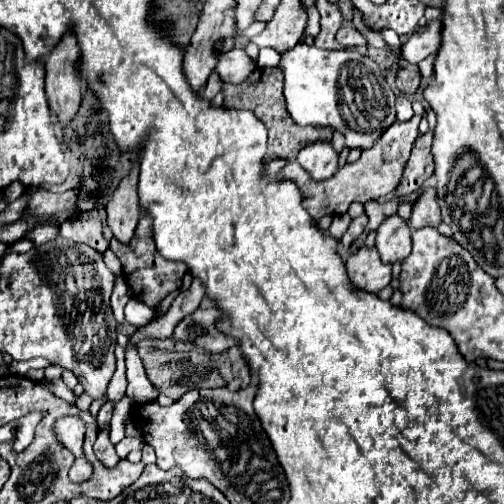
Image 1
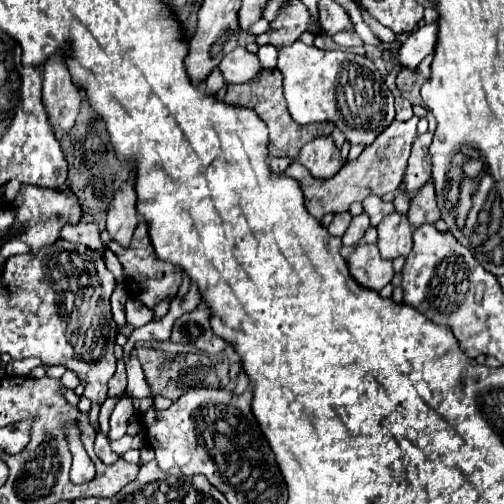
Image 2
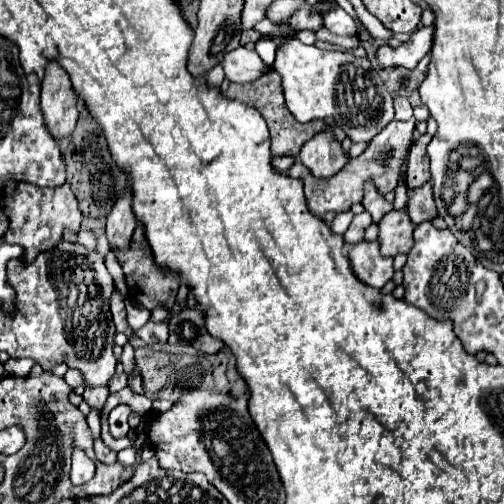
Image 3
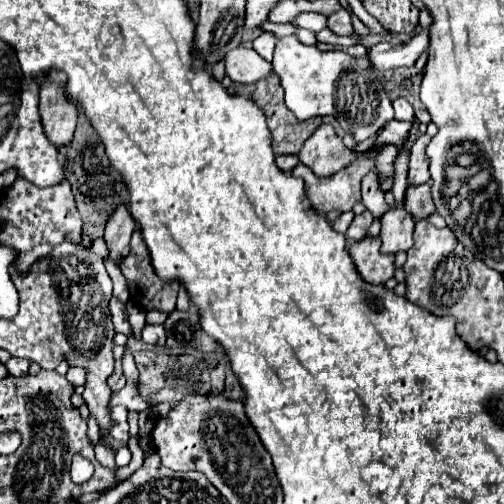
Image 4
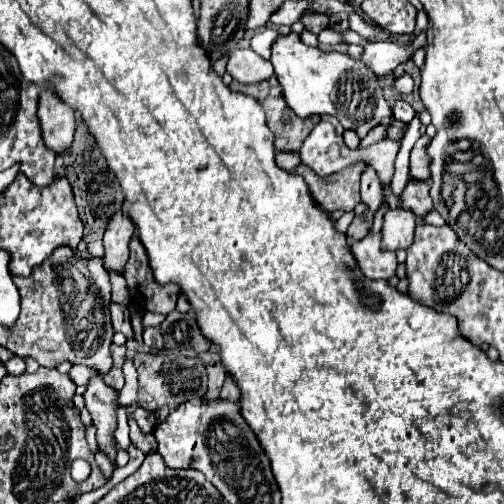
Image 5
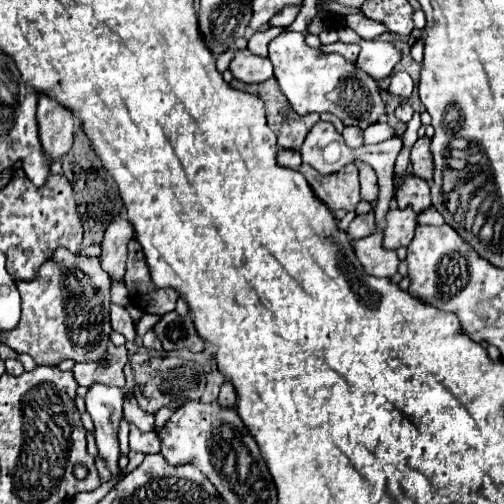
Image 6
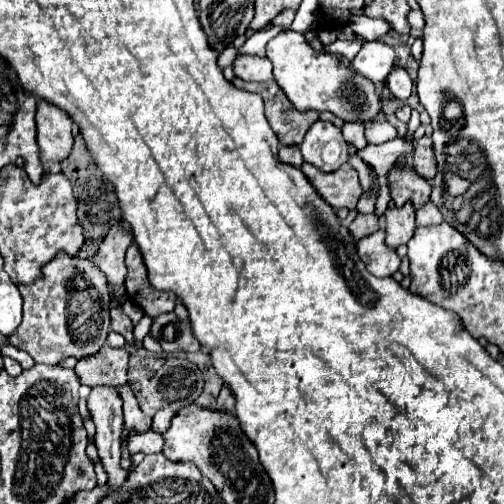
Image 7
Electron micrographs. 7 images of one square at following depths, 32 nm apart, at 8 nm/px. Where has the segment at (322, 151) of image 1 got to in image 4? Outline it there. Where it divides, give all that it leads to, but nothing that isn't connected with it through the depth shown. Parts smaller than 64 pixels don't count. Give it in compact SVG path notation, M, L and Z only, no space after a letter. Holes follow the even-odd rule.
M322 124L302 146L298 158L306 164L316 176L326 178L340 172L348 166L359 154L344 148L342 138L336 136L330 124Z

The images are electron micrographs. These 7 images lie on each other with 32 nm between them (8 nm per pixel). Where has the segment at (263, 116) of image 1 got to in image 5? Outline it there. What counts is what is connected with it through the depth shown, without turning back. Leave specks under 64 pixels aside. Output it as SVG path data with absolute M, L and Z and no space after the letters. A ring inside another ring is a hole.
M276 76L258 84L248 84L248 86L232 82L230 88L244 92L248 96L254 96L262 104L268 118L268 128L274 132L276 152L298 152L302 142L312 132L312 128L320 122L320 116L310 116L310 118L300 120L286 106Z

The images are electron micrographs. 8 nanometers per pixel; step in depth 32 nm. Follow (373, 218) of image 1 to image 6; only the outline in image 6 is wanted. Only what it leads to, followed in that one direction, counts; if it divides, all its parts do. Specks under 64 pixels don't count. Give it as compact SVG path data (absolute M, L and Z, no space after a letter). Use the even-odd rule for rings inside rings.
M354 162L360 168L360 192L362 192L362 200L366 200L368 204L372 204L372 208L376 208L378 204L378 180L376 180L376 172L364 164L364 162Z

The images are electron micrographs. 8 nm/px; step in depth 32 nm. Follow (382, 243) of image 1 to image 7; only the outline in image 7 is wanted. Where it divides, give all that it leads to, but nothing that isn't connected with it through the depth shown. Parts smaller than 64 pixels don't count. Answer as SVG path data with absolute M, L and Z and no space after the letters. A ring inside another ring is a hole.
M404 204L402 208L388 208L386 210L386 246L398 248L400 244L408 244L416 228L414 218L416 218L416 212L412 204Z

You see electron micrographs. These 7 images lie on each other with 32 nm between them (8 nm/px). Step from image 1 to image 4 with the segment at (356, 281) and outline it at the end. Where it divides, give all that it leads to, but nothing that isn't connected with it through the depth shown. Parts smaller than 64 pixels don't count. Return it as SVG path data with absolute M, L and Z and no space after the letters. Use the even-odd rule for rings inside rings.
M378 238L354 242L348 252L356 264L356 270L366 282L378 286L394 276L394 254L382 254Z

